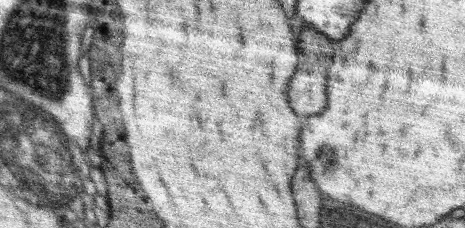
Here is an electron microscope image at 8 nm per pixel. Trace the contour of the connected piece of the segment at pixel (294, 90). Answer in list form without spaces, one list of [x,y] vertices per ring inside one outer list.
[[[300,58],[296,72],[288,83],[287,94],[290,106],[302,119],[324,111],[327,105],[328,69],[329,65],[324,62]]]

